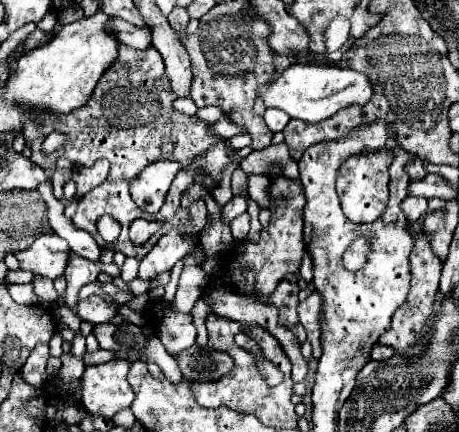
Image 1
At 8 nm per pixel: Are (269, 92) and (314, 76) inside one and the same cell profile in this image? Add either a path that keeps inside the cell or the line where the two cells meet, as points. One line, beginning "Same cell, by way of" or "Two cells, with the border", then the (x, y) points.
Same cell, by way of (292, 88)

